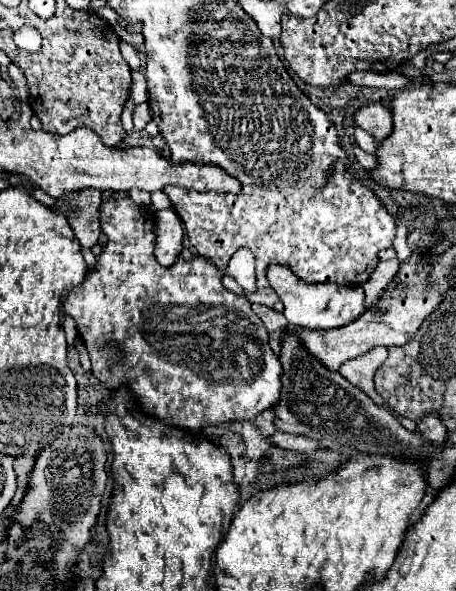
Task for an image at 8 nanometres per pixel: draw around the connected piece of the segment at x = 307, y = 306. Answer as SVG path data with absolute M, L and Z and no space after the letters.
M273 265L267 271L267 279L279 299L285 305L285 317L293 327L309 329L309 331L327 331L327 329L337 329L347 323L353 323L359 315L363 315L363 289L359 287L337 287L331 283L305 283L299 277L295 277L293 271L287 267Z

